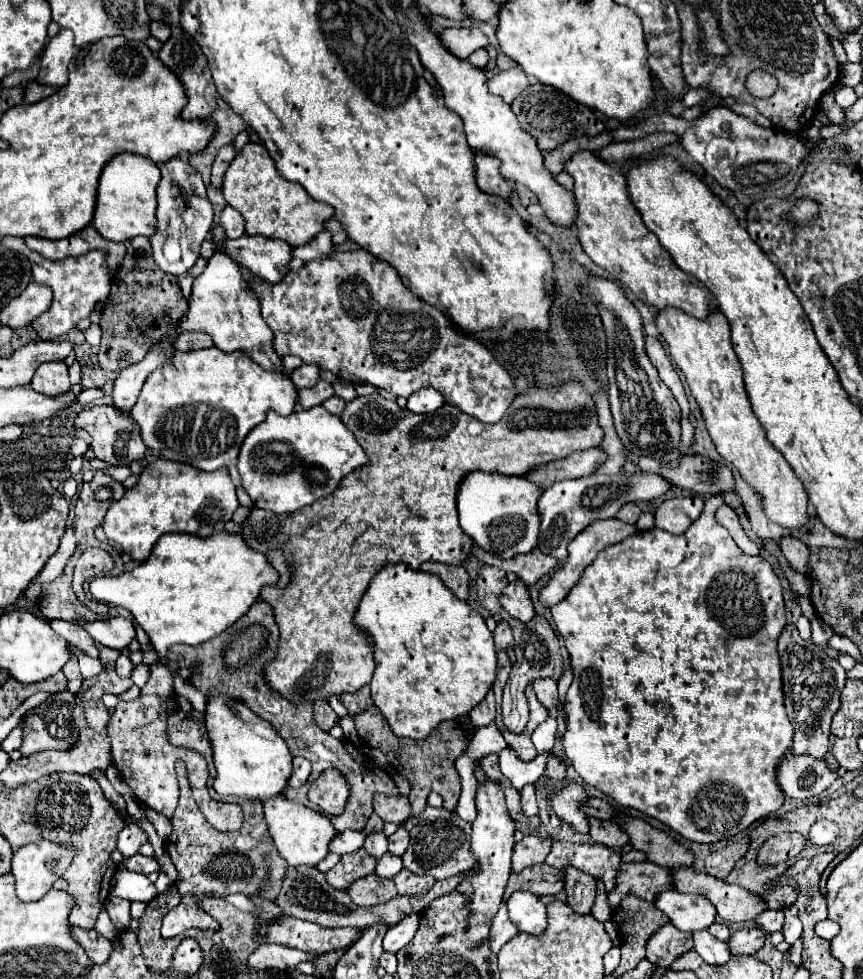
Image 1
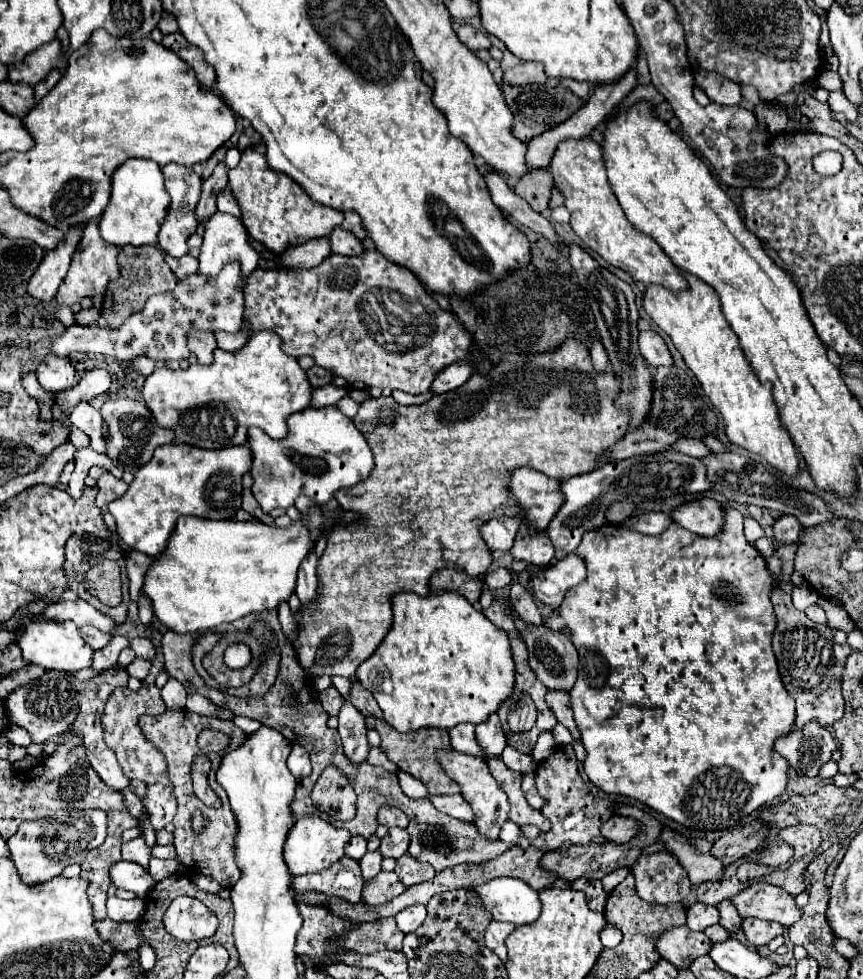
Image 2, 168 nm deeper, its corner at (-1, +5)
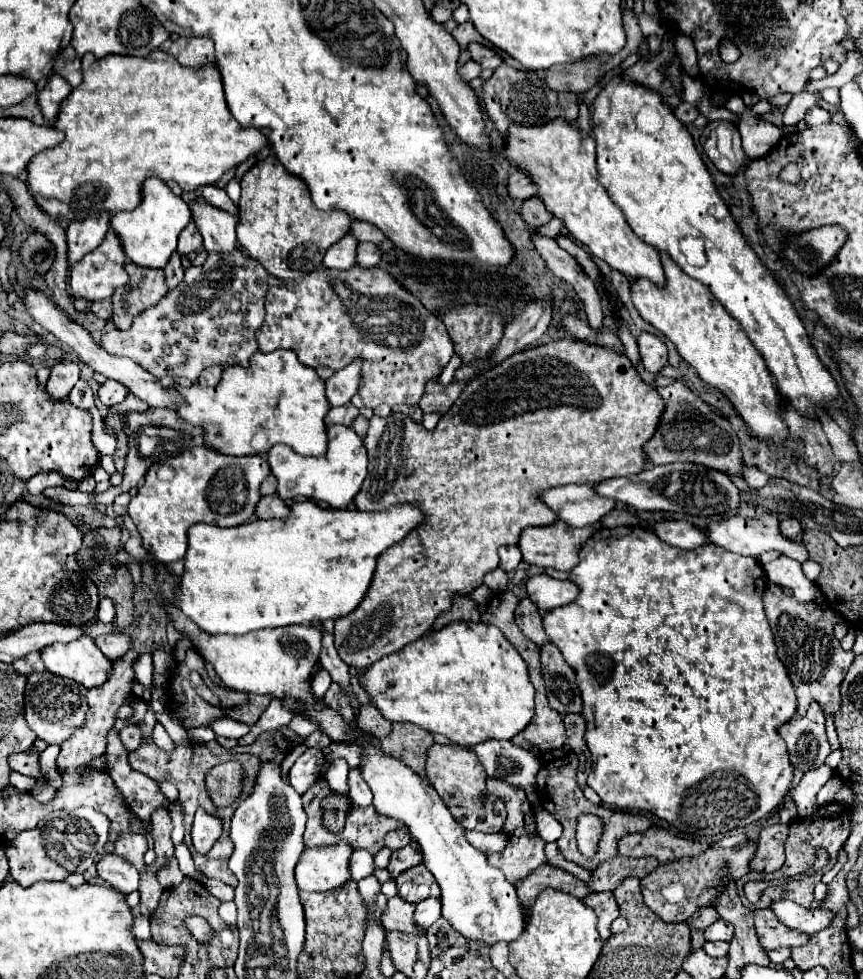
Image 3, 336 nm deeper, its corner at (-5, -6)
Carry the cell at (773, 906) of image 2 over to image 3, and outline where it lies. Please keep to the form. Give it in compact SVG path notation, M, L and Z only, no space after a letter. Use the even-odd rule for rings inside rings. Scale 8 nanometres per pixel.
M774 901L772 911L778 915L778 919L790 927L790 929L798 929L804 931L808 935L814 935L822 929L826 929L830 925L830 921L834 919L834 913L830 913L828 909L810 909L810 907L802 907L794 901Z

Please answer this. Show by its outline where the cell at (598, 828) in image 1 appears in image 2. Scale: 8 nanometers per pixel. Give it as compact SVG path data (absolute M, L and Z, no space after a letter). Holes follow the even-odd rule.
M612 816L602 824L602 836L610 842L616 844L626 844L630 842L630 838L638 832L638 824L632 818L624 818L624 816Z

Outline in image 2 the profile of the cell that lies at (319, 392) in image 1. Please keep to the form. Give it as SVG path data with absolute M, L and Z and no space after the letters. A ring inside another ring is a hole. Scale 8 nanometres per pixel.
M326 384L320 388L312 388L312 406L320 408L320 406L332 406L336 404L340 398L344 398L348 392L344 388L338 388L334 384Z

